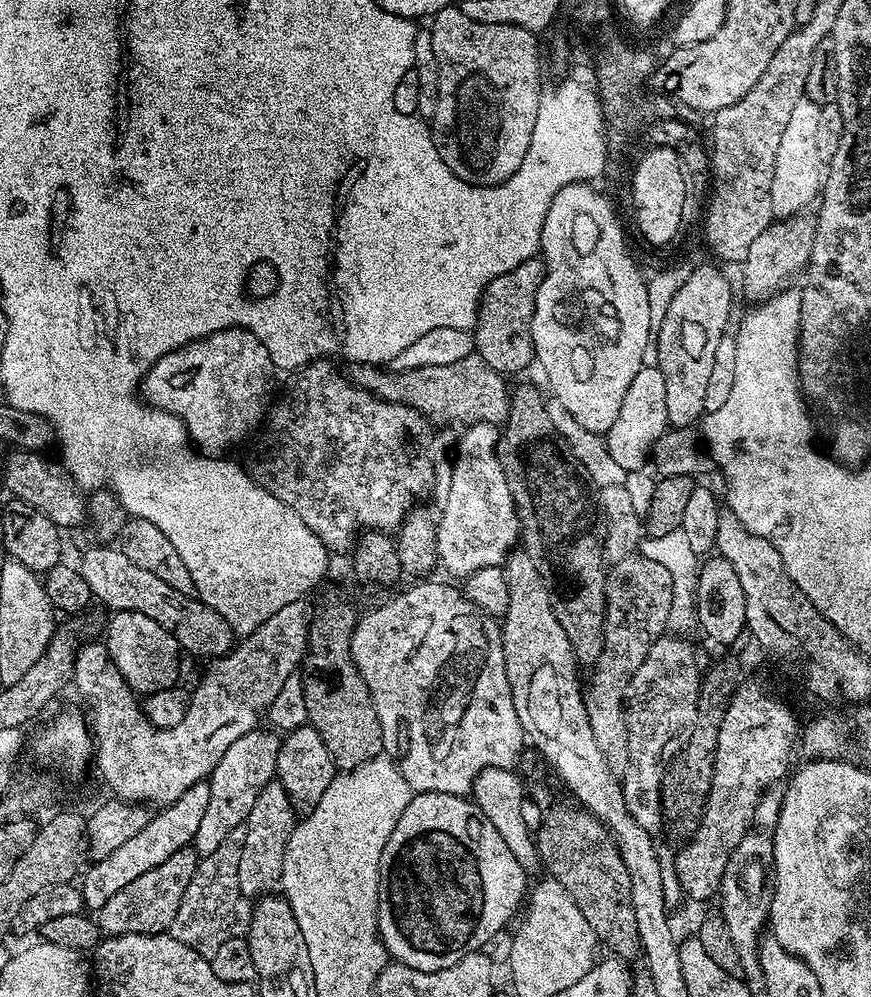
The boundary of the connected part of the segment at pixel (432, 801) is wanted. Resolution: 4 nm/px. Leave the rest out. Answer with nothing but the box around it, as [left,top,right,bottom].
[380,792,530,972]

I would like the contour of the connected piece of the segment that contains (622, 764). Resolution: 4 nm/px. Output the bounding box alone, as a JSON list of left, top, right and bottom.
[586,554,672,774]

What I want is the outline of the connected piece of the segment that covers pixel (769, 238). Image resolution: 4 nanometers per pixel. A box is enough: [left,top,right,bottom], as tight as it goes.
[742,214,815,302]

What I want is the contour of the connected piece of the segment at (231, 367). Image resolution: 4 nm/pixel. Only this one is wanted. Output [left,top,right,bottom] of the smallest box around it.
[142,328,274,458]

